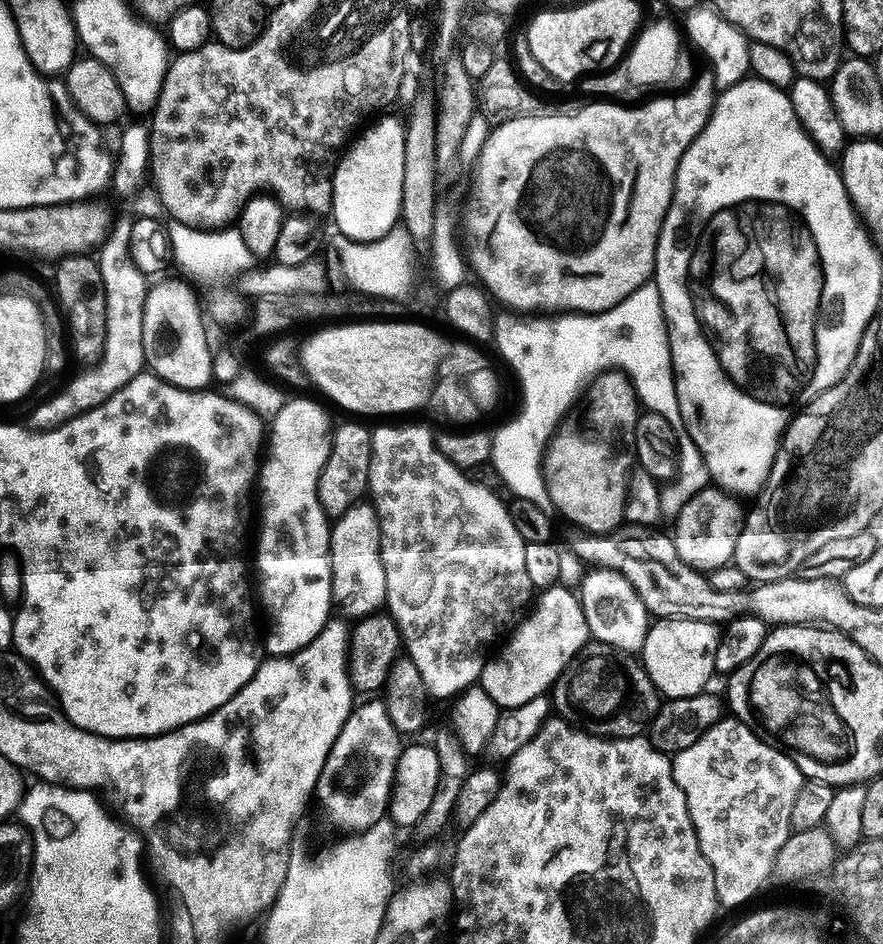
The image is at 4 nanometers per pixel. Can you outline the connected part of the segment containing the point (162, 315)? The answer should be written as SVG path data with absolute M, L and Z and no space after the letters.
M160 278L149 287L142 314L142 346L145 365L156 376L178 386L204 390L213 383L212 348L204 329L202 300L196 297L189 281Z

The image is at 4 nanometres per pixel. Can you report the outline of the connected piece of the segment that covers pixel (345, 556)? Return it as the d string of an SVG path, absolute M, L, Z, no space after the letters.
M371 503L356 504L331 525L330 570L332 603L341 617L363 618L379 613L385 607L386 574L380 557L380 521Z

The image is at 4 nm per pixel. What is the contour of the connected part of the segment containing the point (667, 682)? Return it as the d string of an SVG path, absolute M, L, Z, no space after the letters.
M660 618L649 627L642 657L643 671L648 681L656 688L661 697L669 700L697 696L702 686L714 676L714 654L720 645L721 629L710 622L701 620L669 620Z

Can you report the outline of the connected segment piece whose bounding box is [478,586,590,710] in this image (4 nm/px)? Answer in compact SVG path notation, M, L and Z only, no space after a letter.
M564 587L543 589L535 597L527 615L503 641L504 649L485 662L478 684L486 690L486 694L490 694L497 708L507 710L520 707L545 695L556 683L564 667L589 643L588 623L579 595L573 589L571 592Z

